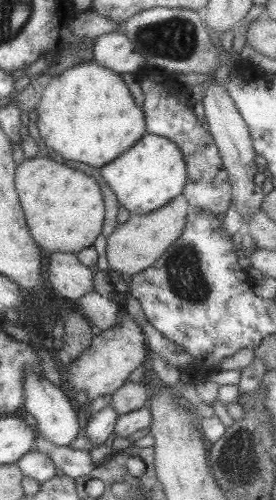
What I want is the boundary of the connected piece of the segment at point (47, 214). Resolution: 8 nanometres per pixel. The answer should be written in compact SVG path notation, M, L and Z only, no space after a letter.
M39 154L18 165L16 191L31 237L46 253L79 253L94 243L103 230L105 205L97 182L90 175Z

